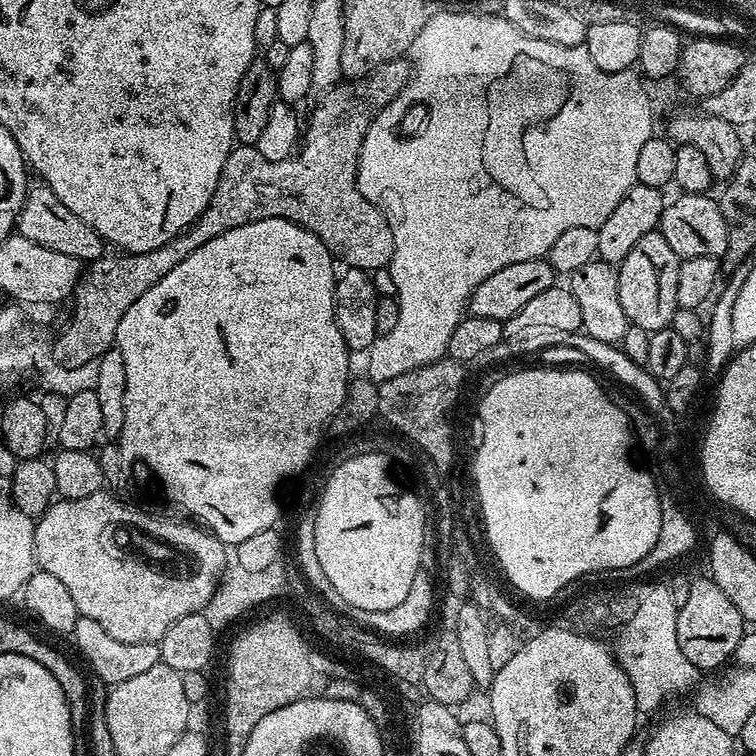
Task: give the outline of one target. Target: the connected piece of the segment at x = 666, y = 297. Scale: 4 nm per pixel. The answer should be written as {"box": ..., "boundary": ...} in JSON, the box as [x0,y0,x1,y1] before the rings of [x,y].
{"box":[618,231,681,334],"boundary":[[[660,231],[638,238],[638,242],[618,265],[618,299],[629,324],[642,326],[649,334],[669,327],[674,318],[678,298],[678,266],[681,258],[670,250]]]}

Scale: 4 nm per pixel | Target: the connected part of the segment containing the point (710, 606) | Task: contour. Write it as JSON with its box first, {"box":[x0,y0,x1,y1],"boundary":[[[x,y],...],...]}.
{"box":[676,578,746,670],"boundary":[[[710,578],[692,580],[690,594],[686,594],[686,603],[676,610],[678,618],[678,646],[682,646],[682,654],[690,658],[697,670],[716,668],[719,664],[731,661],[736,654],[746,631],[746,622],[742,614],[722,590]]]}

